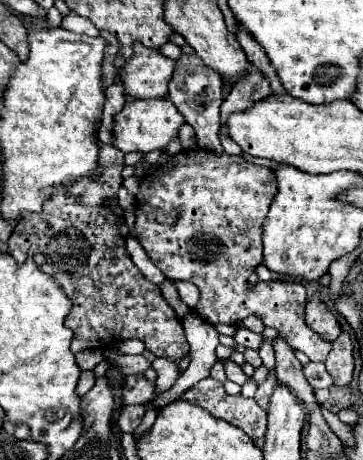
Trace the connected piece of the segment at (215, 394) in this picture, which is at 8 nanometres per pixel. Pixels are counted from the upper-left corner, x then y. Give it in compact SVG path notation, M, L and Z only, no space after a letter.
M214 378L200 380L182 396L182 400L208 410L220 420L228 420L244 430L252 440L260 440L266 434L266 412L250 398L226 394L224 386Z

